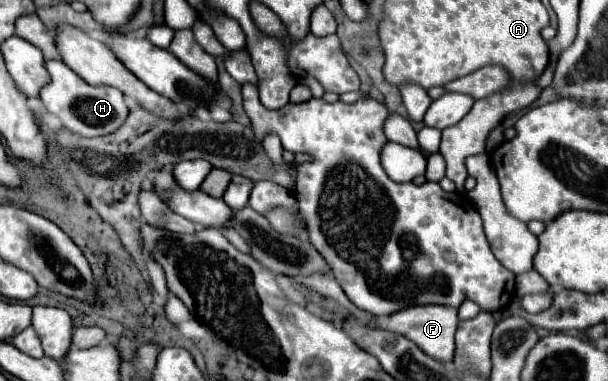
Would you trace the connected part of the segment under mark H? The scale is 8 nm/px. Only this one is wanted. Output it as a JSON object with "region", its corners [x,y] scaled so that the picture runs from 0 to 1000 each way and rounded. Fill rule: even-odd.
{"region":[[[86,157],[76,163],[76,184],[82,189],[82,220],[79,231],[69,231],[66,257],[76,278],[79,294],[92,299],[95,315],[109,341],[118,352],[128,352],[135,362],[155,362],[155,357],[171,357],[181,346],[191,346],[211,304],[211,278],[204,268],[201,241],[191,231],[158,231],[141,220],[128,194],[122,194],[105,163]]]}

